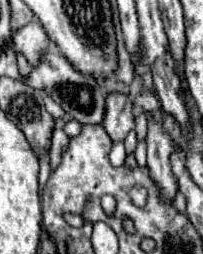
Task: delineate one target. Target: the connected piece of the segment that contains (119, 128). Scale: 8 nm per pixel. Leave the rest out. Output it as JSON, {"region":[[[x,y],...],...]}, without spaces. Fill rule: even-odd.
{"region":[[[108,95],[106,99],[106,113],[102,127],[110,135],[114,143],[124,141],[128,131],[134,127],[134,115],[132,115],[132,99],[126,95]]]}

